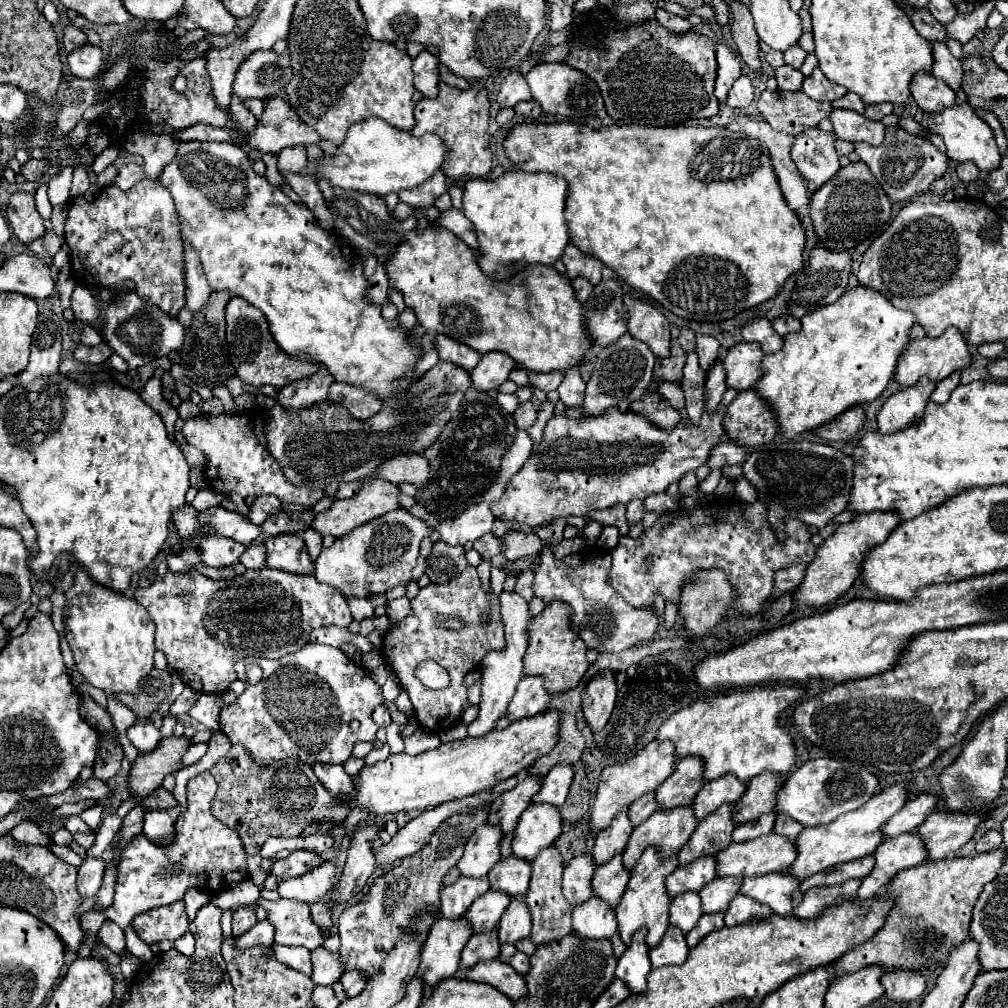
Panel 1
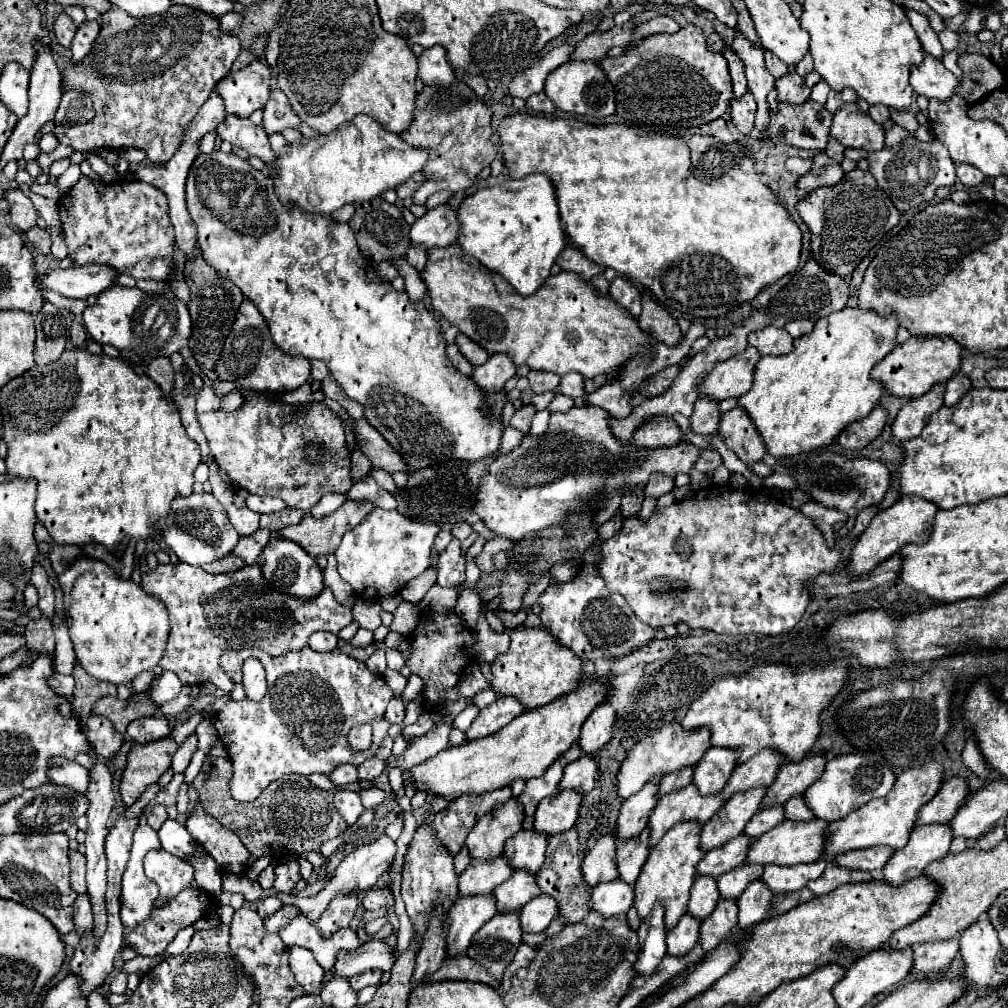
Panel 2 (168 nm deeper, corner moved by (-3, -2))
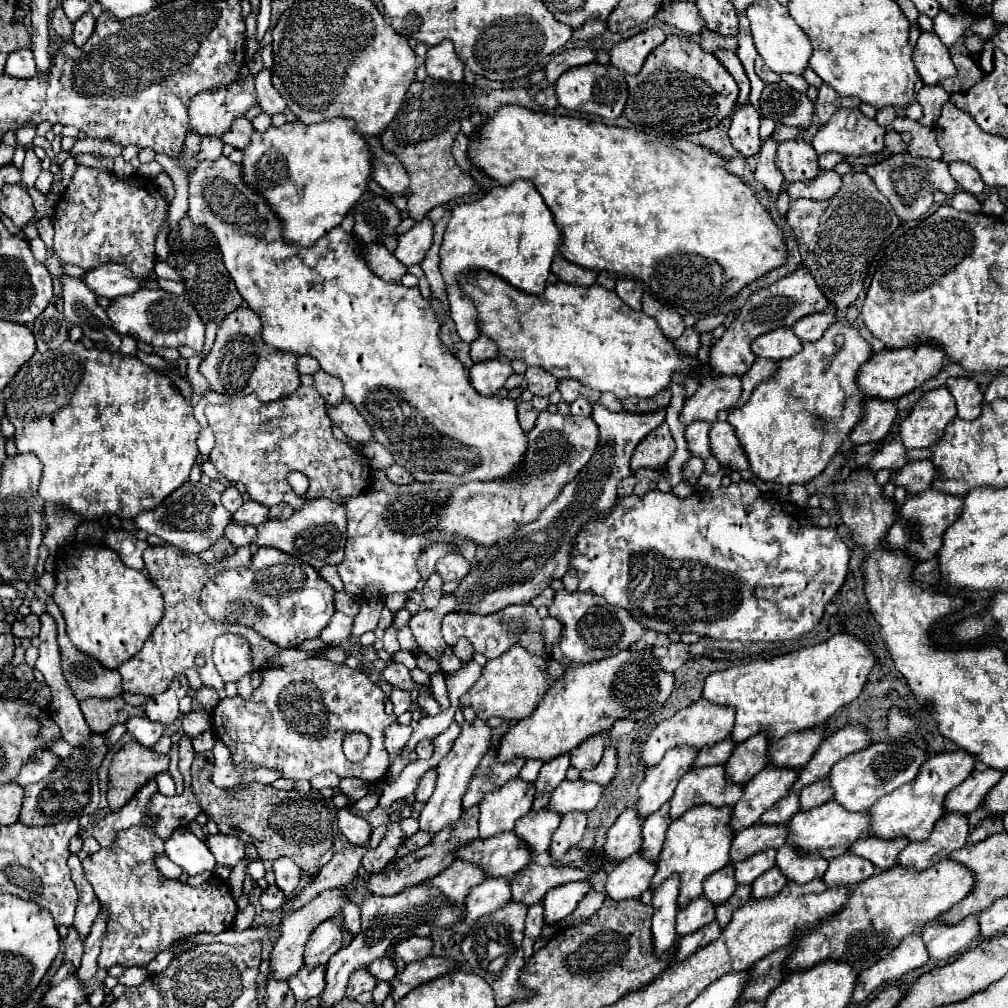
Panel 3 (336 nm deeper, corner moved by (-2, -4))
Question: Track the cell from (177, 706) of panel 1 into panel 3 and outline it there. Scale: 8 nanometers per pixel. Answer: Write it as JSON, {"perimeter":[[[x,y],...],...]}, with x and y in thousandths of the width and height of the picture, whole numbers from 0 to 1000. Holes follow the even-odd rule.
{"perimeter":[[[176,672],[174,674],[174,680],[170,680],[170,684],[166,684],[164,688],[160,689],[154,689],[150,691],[142,703],[146,707],[146,711],[150,715],[158,715],[162,719],[170,719],[176,709],[178,709],[178,695],[186,689],[188,686],[188,678],[186,678],[186,672]]]}

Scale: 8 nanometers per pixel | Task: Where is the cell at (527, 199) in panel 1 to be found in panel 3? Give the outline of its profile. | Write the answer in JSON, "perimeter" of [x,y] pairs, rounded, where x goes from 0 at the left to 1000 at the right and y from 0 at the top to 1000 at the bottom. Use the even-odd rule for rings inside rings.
{"perimeter":[[[515,178],[503,186],[491,186],[477,199],[461,201],[449,207],[436,249],[436,265],[443,283],[447,316],[451,318],[453,330],[461,340],[475,334],[475,326],[471,309],[463,309],[463,295],[455,289],[453,271],[481,267],[521,291],[537,293],[543,283],[543,273],[553,251],[555,237],[557,231],[549,219],[549,211],[531,184],[523,178]]]}

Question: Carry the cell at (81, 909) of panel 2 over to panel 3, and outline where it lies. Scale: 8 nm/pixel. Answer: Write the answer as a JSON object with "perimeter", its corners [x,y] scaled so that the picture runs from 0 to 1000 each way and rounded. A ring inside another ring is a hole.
{"perimeter":[[[68,920],[68,928],[64,932],[64,953],[70,953],[74,959],[78,959],[80,949],[82,949],[82,932],[78,930],[78,924],[74,920]]]}

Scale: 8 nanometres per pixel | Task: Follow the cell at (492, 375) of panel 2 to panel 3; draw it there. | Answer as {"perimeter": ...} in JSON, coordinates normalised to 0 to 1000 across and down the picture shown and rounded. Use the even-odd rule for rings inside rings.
{"perimeter":[[[485,356],[471,360],[465,366],[467,382],[477,392],[491,392],[495,386],[499,386],[501,378],[509,372],[509,364],[501,356]]]}

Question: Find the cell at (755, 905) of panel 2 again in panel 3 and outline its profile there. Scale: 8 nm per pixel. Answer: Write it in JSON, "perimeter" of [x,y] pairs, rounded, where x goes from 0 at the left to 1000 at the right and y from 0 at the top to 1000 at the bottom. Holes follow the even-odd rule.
{"perimeter":[[[767,860],[761,866],[753,868],[745,876],[745,890],[747,892],[763,892],[763,890],[769,890],[779,878],[781,878],[781,872],[773,866],[773,862]]]}

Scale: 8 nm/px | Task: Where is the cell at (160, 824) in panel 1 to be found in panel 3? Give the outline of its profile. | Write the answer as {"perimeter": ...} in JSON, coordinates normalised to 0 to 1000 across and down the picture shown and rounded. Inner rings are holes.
{"perimeter":[[[188,822],[172,824],[172,828],[164,834],[164,846],[172,856],[182,860],[188,870],[193,870],[197,866],[207,866],[207,870],[213,868],[215,856],[211,846]]]}

